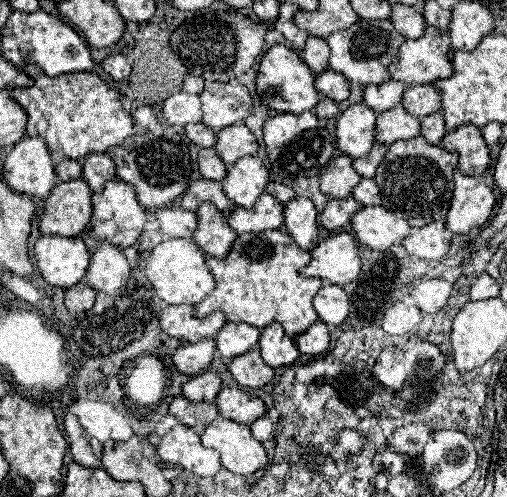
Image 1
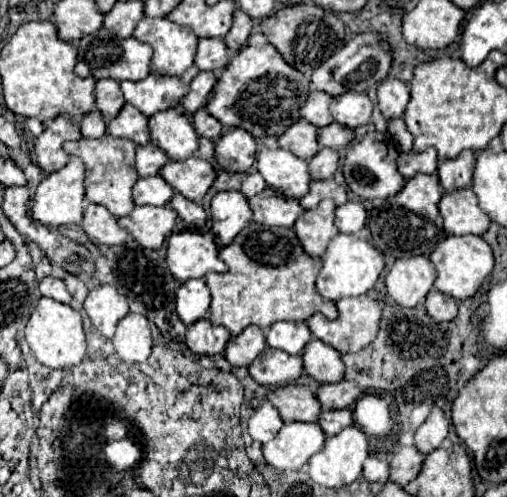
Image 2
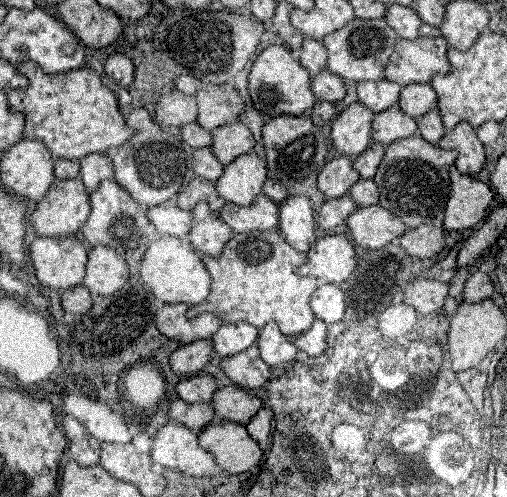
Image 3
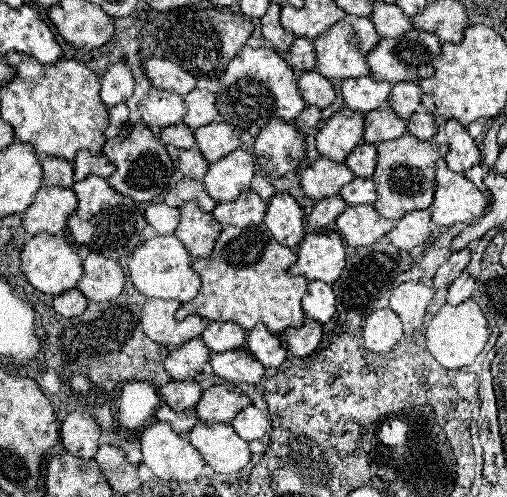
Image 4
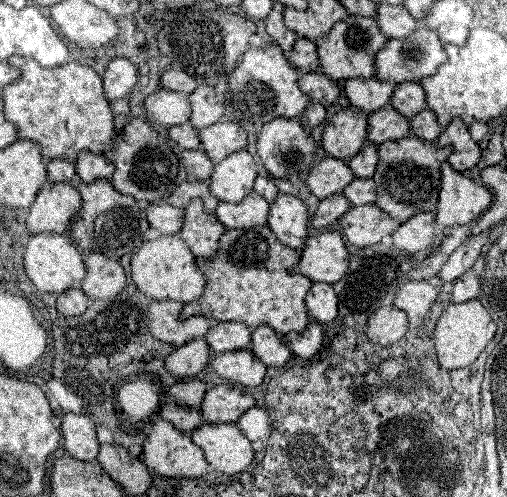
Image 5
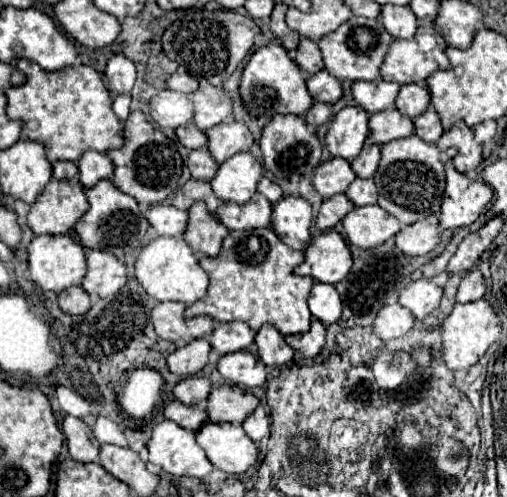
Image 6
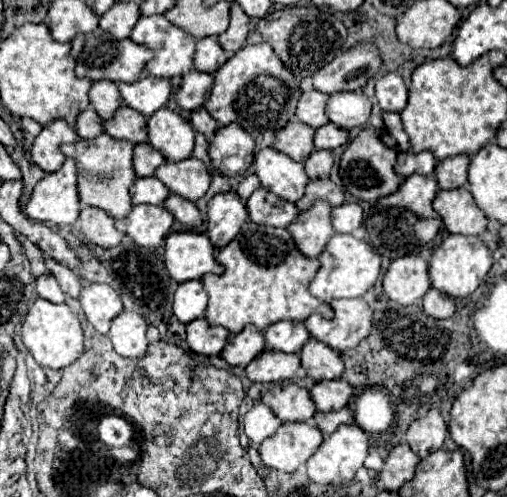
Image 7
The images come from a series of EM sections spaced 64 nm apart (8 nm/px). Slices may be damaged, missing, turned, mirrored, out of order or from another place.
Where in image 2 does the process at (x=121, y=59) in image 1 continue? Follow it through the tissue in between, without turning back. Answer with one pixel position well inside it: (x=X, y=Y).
(x=393, y=96)

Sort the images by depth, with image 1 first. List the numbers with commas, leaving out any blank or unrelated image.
1, 3, 6, 5, 4, 7, 2

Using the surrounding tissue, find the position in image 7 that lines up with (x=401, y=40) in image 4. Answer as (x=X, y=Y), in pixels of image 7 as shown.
(x=105, y=40)

